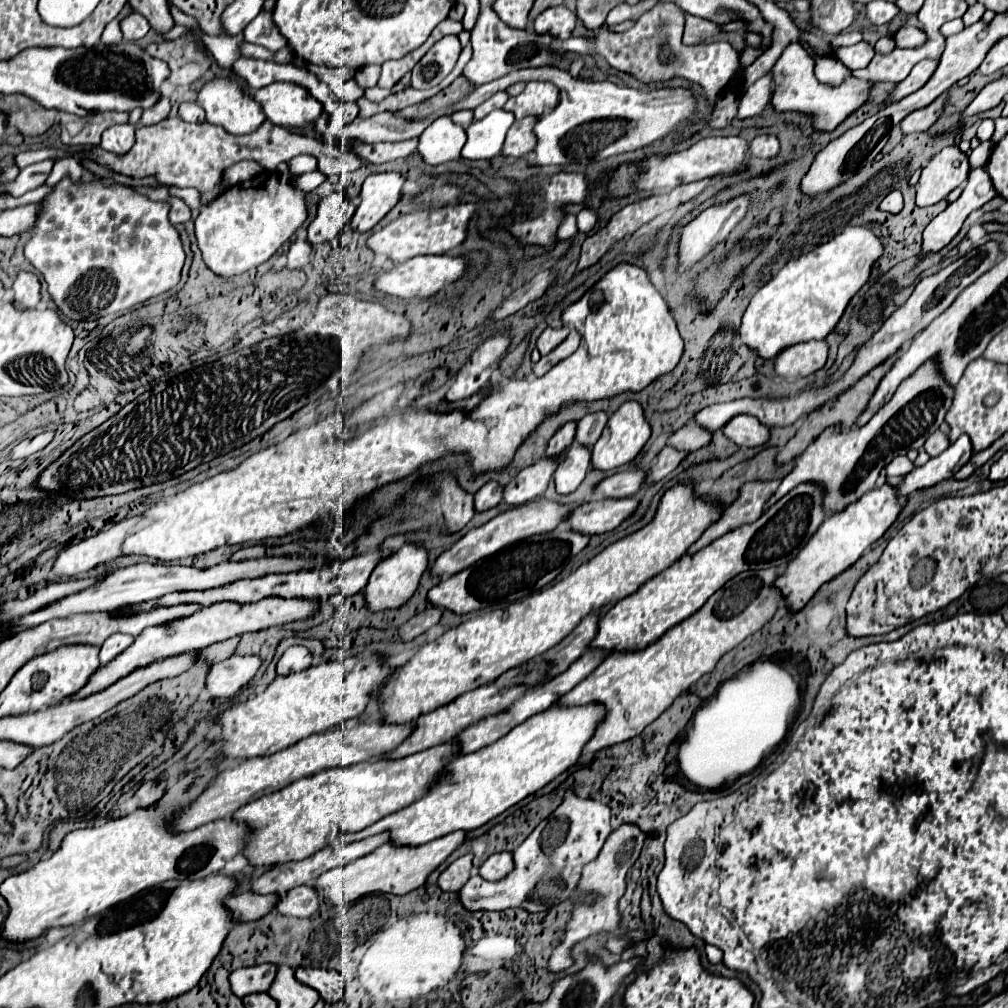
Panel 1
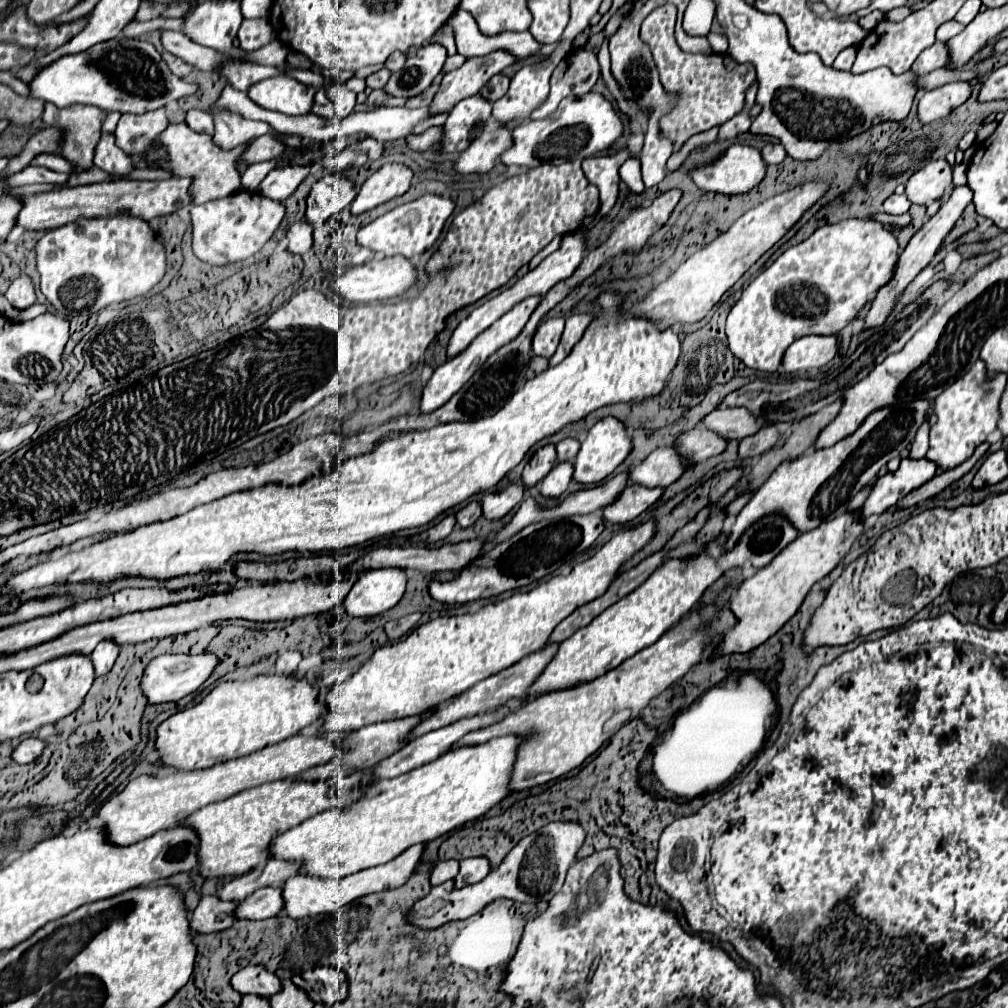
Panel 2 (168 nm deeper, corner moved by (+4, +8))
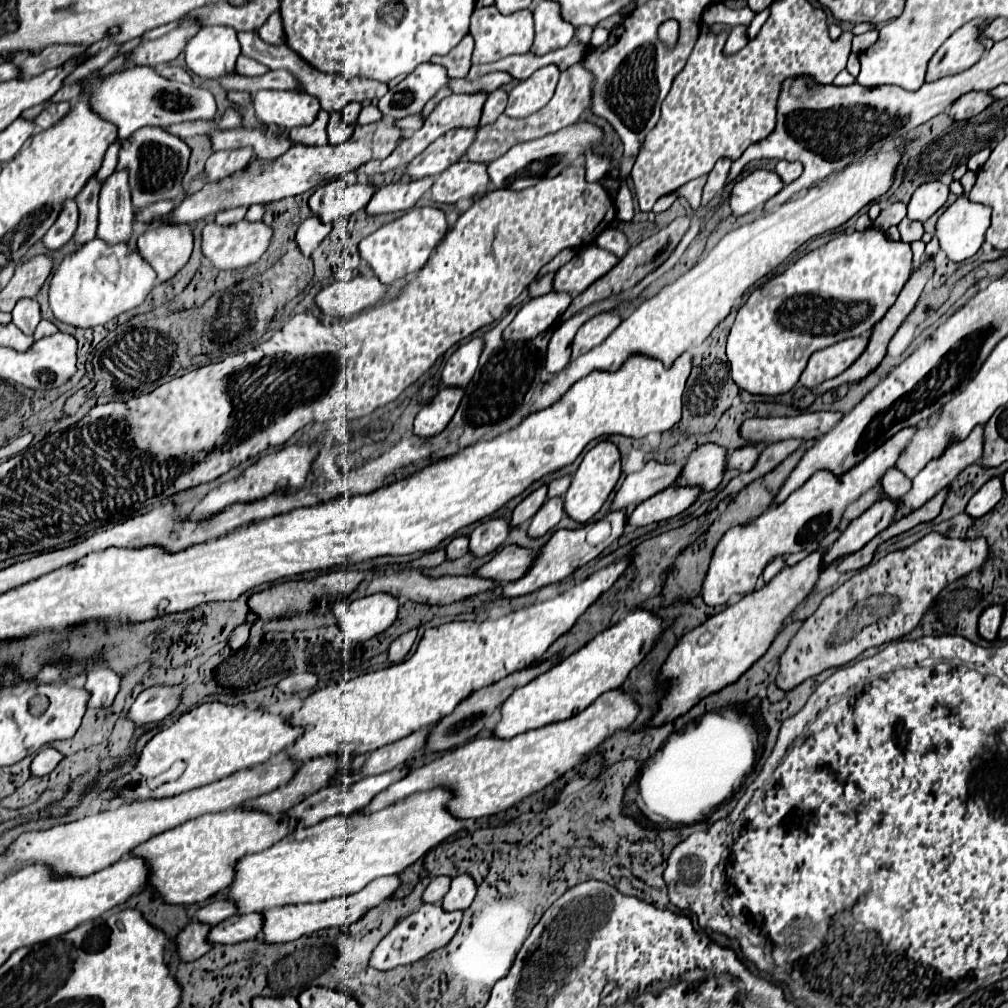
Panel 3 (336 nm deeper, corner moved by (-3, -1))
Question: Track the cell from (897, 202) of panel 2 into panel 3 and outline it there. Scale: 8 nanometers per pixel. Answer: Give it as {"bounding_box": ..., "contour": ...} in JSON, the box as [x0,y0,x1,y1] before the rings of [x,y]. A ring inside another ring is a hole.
{"bounding_box":[899,217,923,243],"contour":[[[905,217],[899,223],[899,231],[901,231],[901,239],[907,241],[907,243],[911,243],[911,241],[921,239],[921,235],[923,235],[923,223],[921,221],[911,221],[911,219]]]}

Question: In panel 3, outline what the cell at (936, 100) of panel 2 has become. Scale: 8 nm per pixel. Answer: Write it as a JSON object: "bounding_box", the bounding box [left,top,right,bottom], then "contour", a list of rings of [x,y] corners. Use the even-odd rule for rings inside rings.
{"bounding_box":[947,91,993,121],"contour":[[[969,91],[967,95],[959,97],[947,111],[947,115],[953,119],[953,121],[961,121],[961,119],[969,119],[969,117],[975,117],[979,115],[993,99],[989,97],[989,93],[983,93],[983,91]]]}

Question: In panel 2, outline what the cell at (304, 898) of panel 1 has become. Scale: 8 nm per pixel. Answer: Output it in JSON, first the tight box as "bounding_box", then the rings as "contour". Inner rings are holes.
{"bounding_box":[234,886,284,920],"contour":[[[266,886],[244,898],[238,908],[234,910],[236,920],[266,920],[272,916],[278,916],[282,912],[284,900],[280,894],[280,888]]]}

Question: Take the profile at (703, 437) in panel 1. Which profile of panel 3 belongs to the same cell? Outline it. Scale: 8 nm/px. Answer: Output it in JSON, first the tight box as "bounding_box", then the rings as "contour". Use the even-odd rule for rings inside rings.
{"bounding_box":[739,411,843,445],"contour":[[[815,411],[799,413],[795,417],[753,417],[743,421],[739,433],[743,439],[763,445],[779,439],[817,439],[823,437],[843,413],[835,411]]]}

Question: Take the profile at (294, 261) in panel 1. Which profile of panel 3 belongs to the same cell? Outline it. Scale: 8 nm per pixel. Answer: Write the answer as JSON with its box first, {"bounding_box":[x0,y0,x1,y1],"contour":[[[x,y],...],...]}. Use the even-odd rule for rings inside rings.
{"bounding_box":[295,217,331,257],"contour":[[[309,217],[301,223],[301,227],[297,231],[297,239],[295,239],[297,247],[301,249],[301,253],[305,257],[311,257],[315,247],[329,235],[329,231],[331,231],[331,225],[325,225],[319,219]]]}

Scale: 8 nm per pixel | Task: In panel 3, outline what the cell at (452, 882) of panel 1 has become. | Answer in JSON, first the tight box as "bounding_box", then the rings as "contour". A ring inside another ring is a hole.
{"bounding_box":[423,875,451,903],"contour":[[[447,875],[433,877],[433,881],[429,883],[429,887],[423,893],[423,901],[425,903],[441,903],[445,893],[449,891],[449,887],[451,887],[451,877],[447,877]]]}

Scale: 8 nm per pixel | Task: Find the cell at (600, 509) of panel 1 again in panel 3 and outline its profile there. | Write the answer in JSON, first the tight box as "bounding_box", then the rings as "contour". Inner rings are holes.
{"bounding_box":[627,485,699,527],"contour":[[[671,485],[659,493],[655,493],[653,497],[649,497],[647,501],[639,503],[627,517],[629,525],[635,527],[643,527],[649,523],[657,523],[669,517],[679,515],[681,511],[685,511],[697,497],[699,489],[691,489],[691,487],[679,487],[679,485]]]}

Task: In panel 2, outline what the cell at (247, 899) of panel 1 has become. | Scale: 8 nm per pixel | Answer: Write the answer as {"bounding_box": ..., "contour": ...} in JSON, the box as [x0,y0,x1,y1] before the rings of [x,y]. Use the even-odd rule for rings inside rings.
{"bounding_box":[190,896,236,934],"contour":[[[204,896],[200,904],[192,910],[190,916],[190,928],[198,934],[210,934],[220,932],[232,926],[236,902],[224,902],[218,900],[218,896]]]}

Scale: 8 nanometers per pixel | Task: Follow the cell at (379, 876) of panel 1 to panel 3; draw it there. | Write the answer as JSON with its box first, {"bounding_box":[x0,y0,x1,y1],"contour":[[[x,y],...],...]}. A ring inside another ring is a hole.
{"bounding_box":[263,875,401,943],"contour":[[[387,875],[371,881],[363,891],[347,895],[347,897],[335,897],[319,903],[297,903],[297,905],[283,905],[283,907],[273,907],[271,911],[265,911],[265,923],[263,923],[263,937],[267,943],[285,943],[285,941],[295,941],[301,935],[327,929],[327,927],[341,927],[341,925],[351,925],[359,921],[371,907],[383,903],[389,899],[401,885],[401,875]]]}

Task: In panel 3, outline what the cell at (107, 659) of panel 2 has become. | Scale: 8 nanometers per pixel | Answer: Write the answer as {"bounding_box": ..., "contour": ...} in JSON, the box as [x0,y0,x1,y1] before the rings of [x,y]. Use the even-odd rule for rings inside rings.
{"bounding_box":[85,667,119,707],"contour":[[[97,667],[87,673],[85,689],[91,691],[89,707],[107,707],[119,691],[119,675],[109,667]]]}

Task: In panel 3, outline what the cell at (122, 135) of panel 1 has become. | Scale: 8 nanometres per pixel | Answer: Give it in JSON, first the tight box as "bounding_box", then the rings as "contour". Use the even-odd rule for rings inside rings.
{"bounding_box":[97,169,133,243],"contour":[[[127,169],[113,171],[99,193],[97,237],[107,243],[129,241],[133,233],[133,203]]]}

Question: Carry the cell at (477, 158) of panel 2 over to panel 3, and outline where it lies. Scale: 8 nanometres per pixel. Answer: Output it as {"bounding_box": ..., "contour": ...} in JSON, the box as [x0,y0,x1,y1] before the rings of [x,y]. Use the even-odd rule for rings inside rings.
{"bounding_box":[431,159,489,203],"contour":[[[461,159],[447,171],[435,177],[431,187],[431,199],[437,203],[455,203],[461,197],[473,197],[489,183],[489,163],[477,163]]]}

